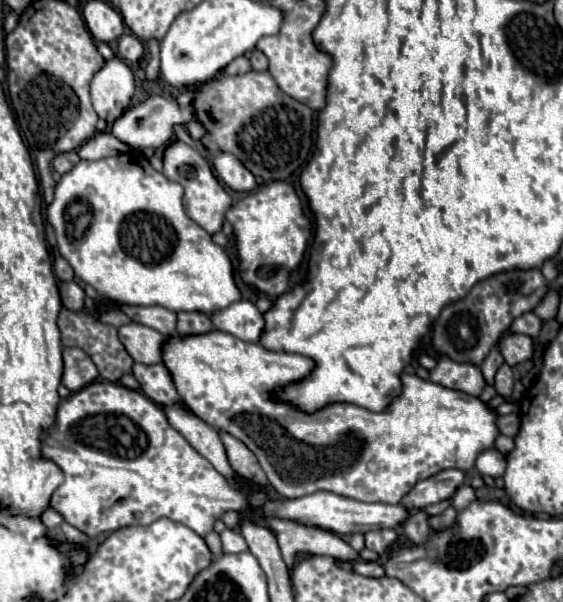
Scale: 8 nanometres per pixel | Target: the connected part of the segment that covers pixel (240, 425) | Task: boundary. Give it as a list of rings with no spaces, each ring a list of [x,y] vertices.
[[[217,329],[187,337],[169,335],[163,343],[161,359],[185,405],[211,427],[243,441],[255,453],[273,489],[287,499],[303,497],[315,491],[331,491],[365,503],[401,503],[401,499],[419,481],[443,469],[473,469],[477,455],[491,449],[499,435],[495,409],[479,397],[471,397],[407,373],[401,375],[403,393],[391,401],[389,409],[383,413],[373,413],[349,403],[335,403],[313,415],[301,413],[291,405],[273,401],[271,393],[275,387],[307,377],[307,373],[315,367],[313,361],[295,353],[267,351],[259,343],[241,341]]]

